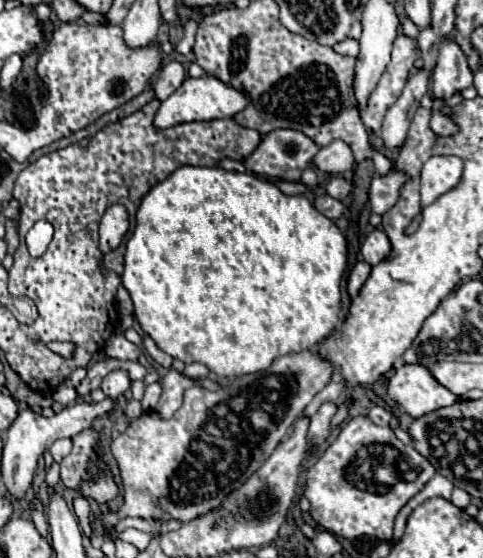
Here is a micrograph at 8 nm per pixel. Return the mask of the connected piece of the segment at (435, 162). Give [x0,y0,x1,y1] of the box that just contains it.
[422,155,463,205]

